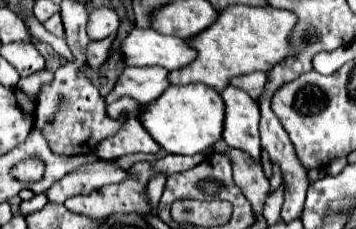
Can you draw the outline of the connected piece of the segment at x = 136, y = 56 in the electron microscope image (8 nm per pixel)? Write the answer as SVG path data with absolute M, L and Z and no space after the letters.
M133 29L123 41L127 67L159 65L167 71L183 69L195 61L197 51L187 41L171 35L157 33L155 29Z

